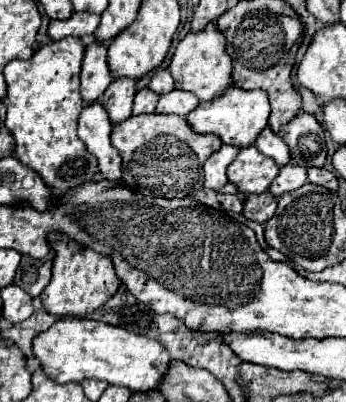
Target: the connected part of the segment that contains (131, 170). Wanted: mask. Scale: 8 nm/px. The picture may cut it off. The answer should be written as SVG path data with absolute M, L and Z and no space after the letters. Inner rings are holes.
M140 114L130 116L112 128L112 146L122 156L122 184L144 196L184 198L202 186L202 166L206 158L222 146L214 134L196 134L184 118L176 114Z

